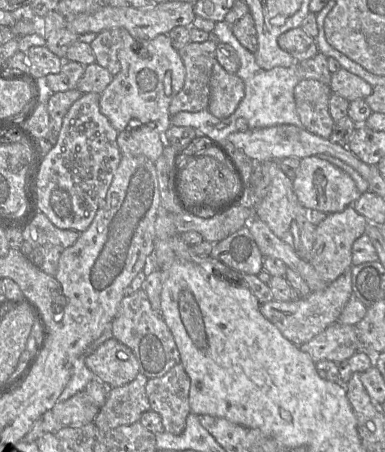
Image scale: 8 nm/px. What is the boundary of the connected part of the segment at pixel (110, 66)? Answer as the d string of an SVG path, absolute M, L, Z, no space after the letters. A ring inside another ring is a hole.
M114 28L96 34L90 46L95 55L95 63L106 68L111 74L116 75L120 70L118 50L122 43L122 32L124 28Z

